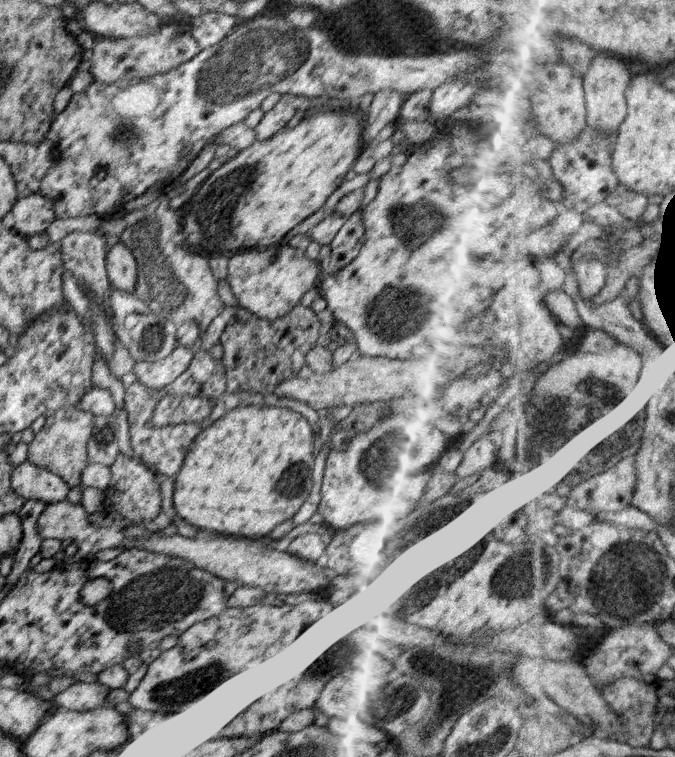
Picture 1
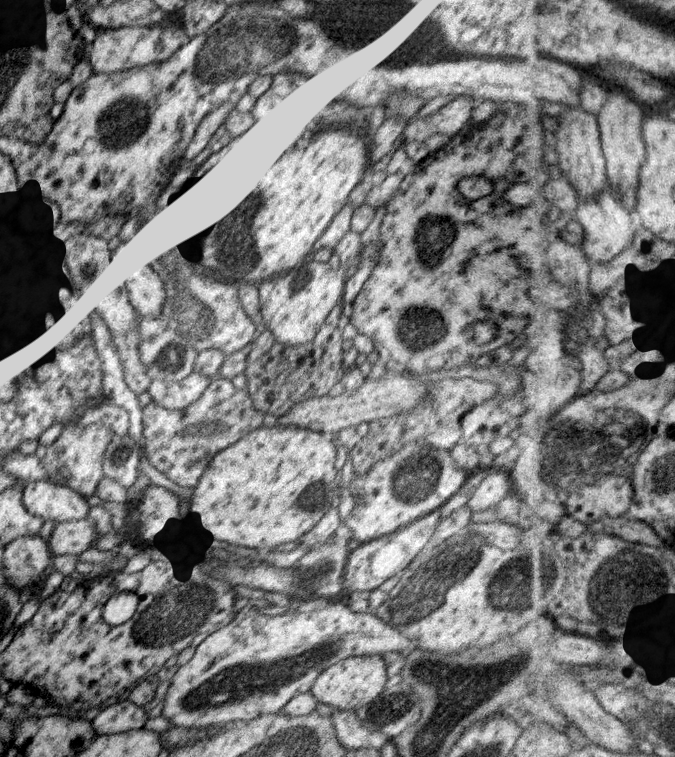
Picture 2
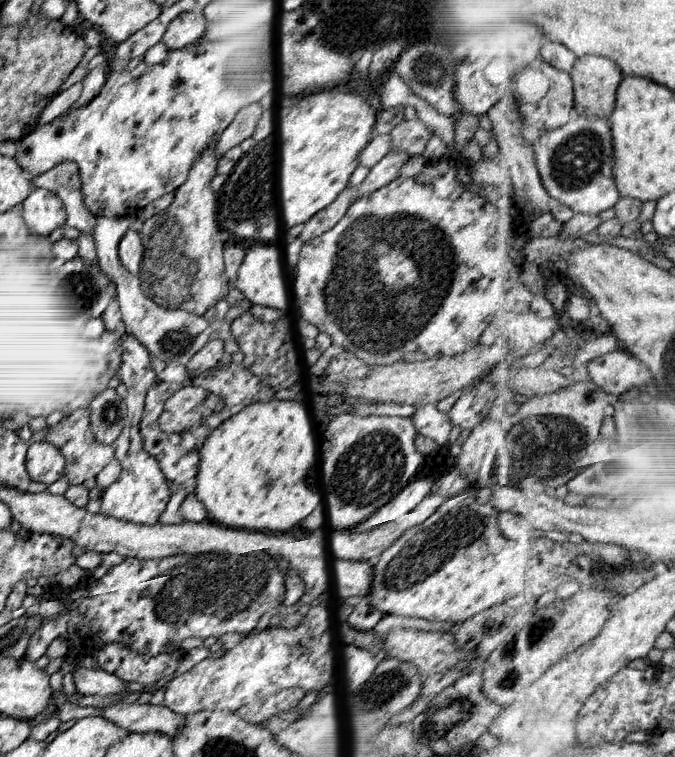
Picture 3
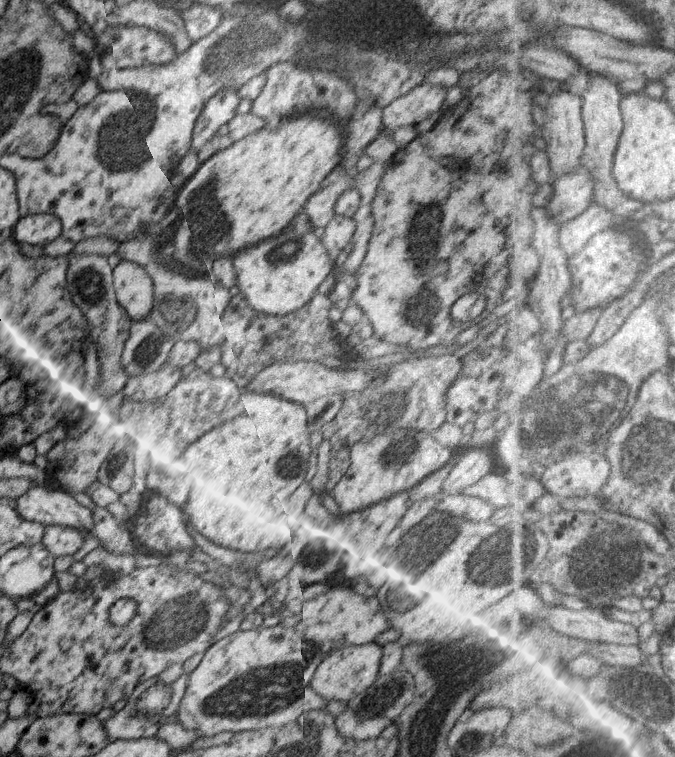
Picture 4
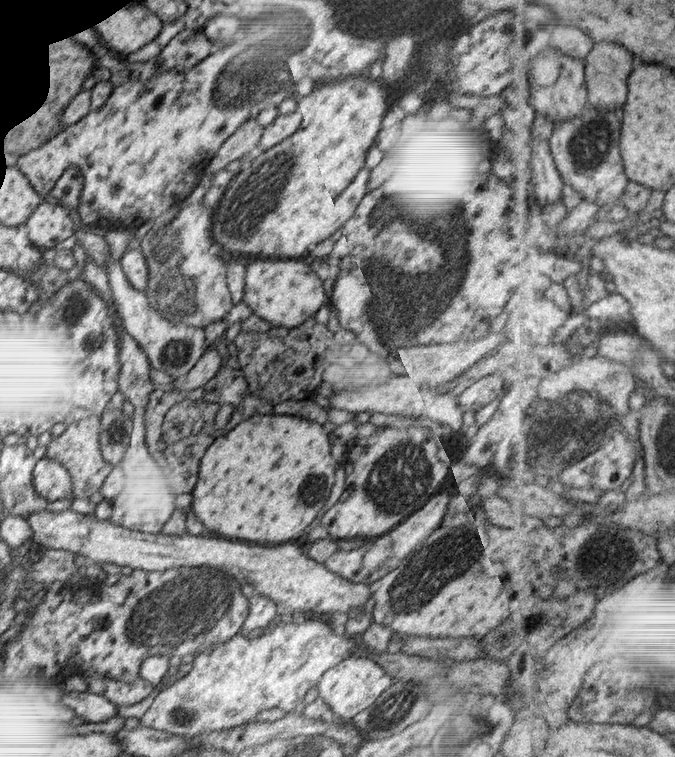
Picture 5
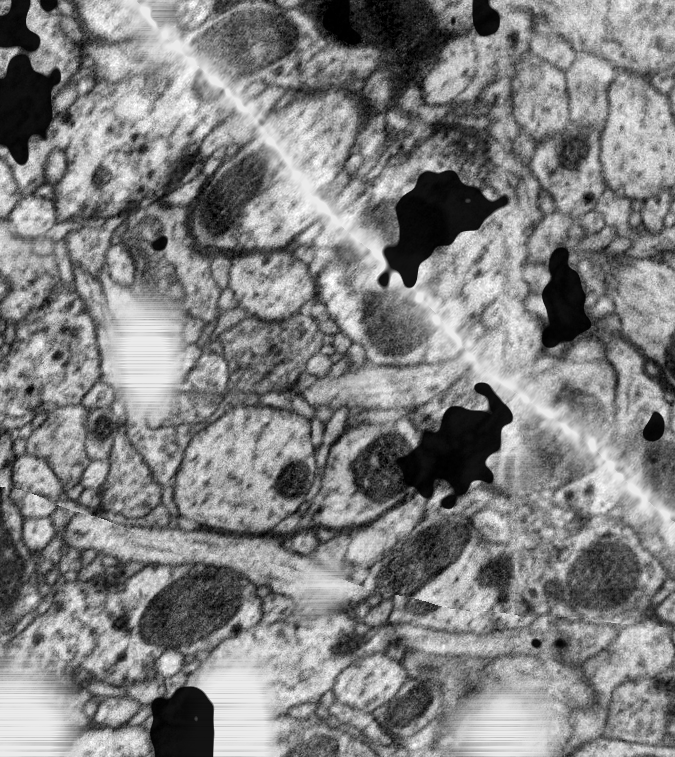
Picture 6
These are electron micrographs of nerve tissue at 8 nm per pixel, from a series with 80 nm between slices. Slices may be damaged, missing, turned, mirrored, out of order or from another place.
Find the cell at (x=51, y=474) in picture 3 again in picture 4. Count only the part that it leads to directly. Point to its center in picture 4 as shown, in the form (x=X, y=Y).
(x=46, y=507)

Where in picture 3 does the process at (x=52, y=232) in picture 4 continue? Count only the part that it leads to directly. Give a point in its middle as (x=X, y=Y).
(x=44, y=213)

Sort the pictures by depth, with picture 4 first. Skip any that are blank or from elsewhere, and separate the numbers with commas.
4, 2, 1, 6, 5, 3

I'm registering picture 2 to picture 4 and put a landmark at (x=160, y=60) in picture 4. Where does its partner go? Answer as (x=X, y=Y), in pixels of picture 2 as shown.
(x=159, y=62)

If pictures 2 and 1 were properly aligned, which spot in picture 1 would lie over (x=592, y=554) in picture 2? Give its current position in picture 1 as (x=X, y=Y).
(x=593, y=547)

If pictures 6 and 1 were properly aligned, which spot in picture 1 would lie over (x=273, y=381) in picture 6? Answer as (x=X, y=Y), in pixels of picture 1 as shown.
(x=272, y=376)

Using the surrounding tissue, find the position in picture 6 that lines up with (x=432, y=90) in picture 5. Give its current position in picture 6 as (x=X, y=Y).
(x=415, y=95)

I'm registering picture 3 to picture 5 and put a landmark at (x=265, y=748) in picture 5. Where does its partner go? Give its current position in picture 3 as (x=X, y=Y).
(x=295, y=728)

